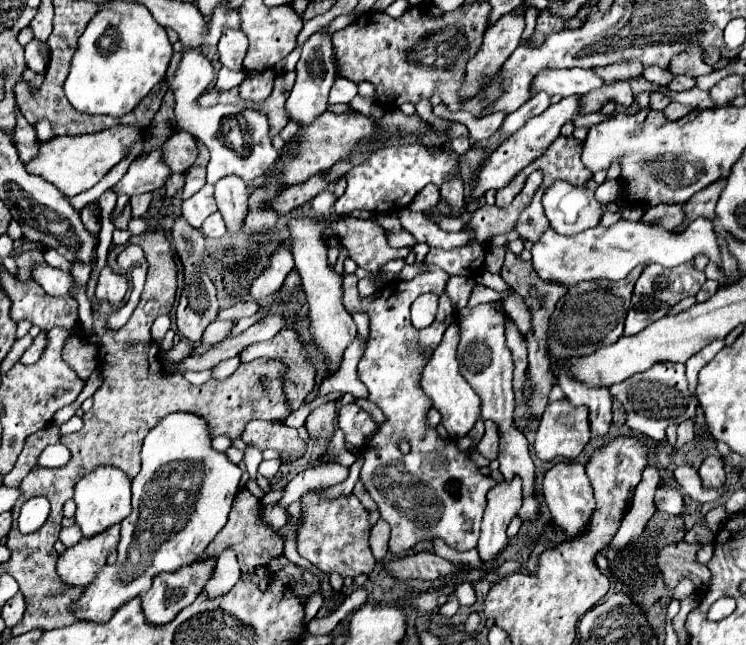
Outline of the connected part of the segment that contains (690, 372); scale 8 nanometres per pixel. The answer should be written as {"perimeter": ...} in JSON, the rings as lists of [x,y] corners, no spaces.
{"perimeter":[[[718,340],[718,342],[712,342],[708,344],[706,348],[702,348],[700,352],[696,352],[688,362],[686,362],[686,376],[688,382],[690,382],[690,391],[696,396],[694,388],[697,386],[698,372],[726,346],[724,340]]]}

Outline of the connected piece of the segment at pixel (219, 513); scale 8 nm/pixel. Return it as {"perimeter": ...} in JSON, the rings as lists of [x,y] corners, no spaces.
{"perimeter":[[[176,412],[162,418],[144,438],[142,470],[132,480],[132,514],[120,524],[122,538],[118,544],[116,564],[104,566],[96,574],[96,578],[82,590],[80,598],[72,604],[72,612],[76,620],[104,624],[128,600],[148,592],[152,580],[160,572],[172,572],[186,564],[194,564],[194,560],[206,550],[206,546],[228,522],[228,512],[238,492],[240,476],[242,470],[236,464],[232,464],[224,452],[212,450],[208,424],[200,416],[188,412]]]}

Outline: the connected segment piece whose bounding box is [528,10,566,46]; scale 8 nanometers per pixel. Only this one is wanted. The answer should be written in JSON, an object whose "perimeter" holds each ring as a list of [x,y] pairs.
{"perimeter":[[[548,10],[540,12],[540,16],[538,16],[538,22],[536,22],[534,36],[528,40],[528,44],[532,44],[532,46],[538,46],[538,44],[542,44],[542,42],[544,42],[544,38],[546,38],[548,34],[562,30],[562,28],[564,28],[564,22],[566,22],[566,20],[552,16]]]}

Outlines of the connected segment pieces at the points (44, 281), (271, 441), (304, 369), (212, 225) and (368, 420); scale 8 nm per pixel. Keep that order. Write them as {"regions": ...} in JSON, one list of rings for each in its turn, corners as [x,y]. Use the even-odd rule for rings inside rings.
{"regions":[[[[40,262],[40,264],[34,264],[32,266],[32,278],[50,296],[64,298],[64,296],[70,296],[72,294],[72,286],[74,286],[72,276],[68,272],[62,272],[58,268],[48,266],[46,262]]],[[[252,420],[252,422],[246,424],[246,428],[242,432],[242,440],[248,446],[254,446],[258,450],[274,448],[280,454],[302,448],[302,440],[298,436],[298,430],[296,428],[288,428],[282,422]]],[[[284,328],[282,332],[276,334],[274,340],[252,344],[252,346],[248,346],[248,348],[244,348],[240,352],[240,360],[242,362],[252,362],[252,360],[262,358],[262,356],[266,356],[266,358],[278,358],[278,360],[282,360],[286,364],[286,372],[282,376],[282,380],[284,380],[284,394],[286,394],[286,400],[290,404],[290,412],[298,410],[306,402],[306,398],[310,396],[310,392],[314,390],[314,384],[316,384],[314,382],[316,380],[316,368],[312,366],[310,354],[308,354],[308,350],[302,344],[300,334],[296,330],[292,330],[292,328]]],[[[216,212],[216,214],[208,216],[200,230],[202,230],[202,234],[204,234],[206,238],[220,238],[220,236],[224,236],[226,226],[224,226],[224,220],[222,220],[220,212]]],[[[346,404],[340,408],[338,426],[344,432],[344,438],[358,448],[362,448],[366,440],[380,430],[380,424],[376,424],[372,416],[364,412],[358,404]]]]}

